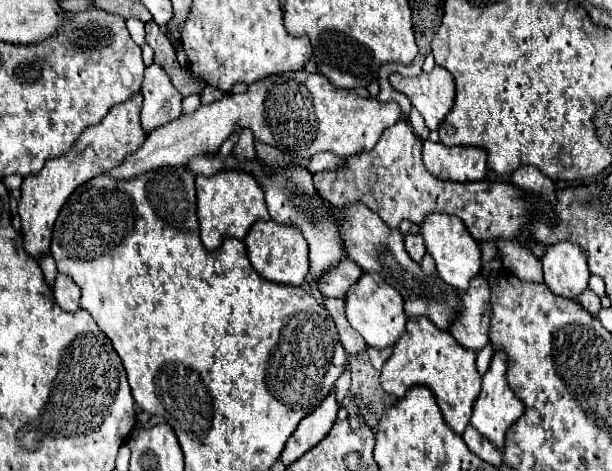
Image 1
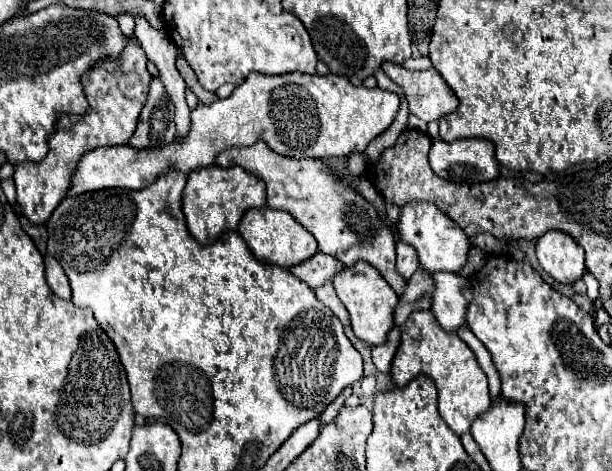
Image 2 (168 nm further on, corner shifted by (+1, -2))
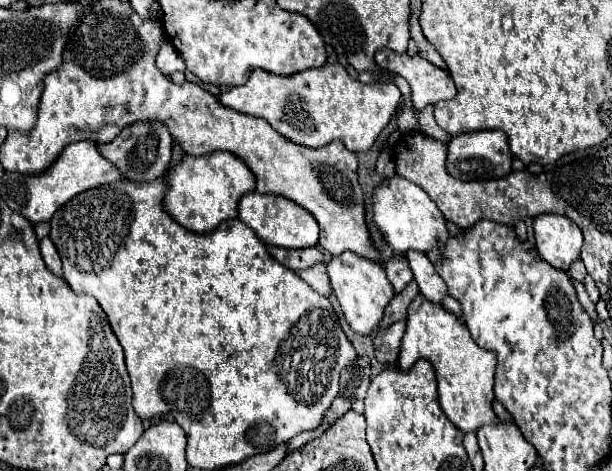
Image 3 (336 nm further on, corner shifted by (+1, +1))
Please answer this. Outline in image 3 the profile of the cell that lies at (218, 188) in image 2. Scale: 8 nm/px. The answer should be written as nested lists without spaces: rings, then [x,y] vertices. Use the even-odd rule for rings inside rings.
[[[207,153],[201,157],[187,155],[177,167],[173,167],[173,175],[169,177],[169,193],[165,195],[165,209],[171,217],[193,233],[211,233],[225,219],[237,217],[239,199],[255,191],[253,171],[241,161],[233,157],[233,153]]]

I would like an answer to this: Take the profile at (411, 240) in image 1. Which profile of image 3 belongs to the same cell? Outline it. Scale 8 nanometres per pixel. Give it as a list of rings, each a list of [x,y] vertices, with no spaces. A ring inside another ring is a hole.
[[[405,257],[389,259],[385,263],[385,271],[387,271],[387,277],[389,277],[389,281],[397,293],[413,279],[413,271],[409,269],[409,263],[405,261]]]

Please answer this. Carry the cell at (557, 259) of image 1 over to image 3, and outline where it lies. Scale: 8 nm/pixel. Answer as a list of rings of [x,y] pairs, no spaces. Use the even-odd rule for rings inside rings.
[[[539,215],[533,219],[535,247],[549,265],[567,271],[579,259],[583,235],[579,227],[563,215]]]

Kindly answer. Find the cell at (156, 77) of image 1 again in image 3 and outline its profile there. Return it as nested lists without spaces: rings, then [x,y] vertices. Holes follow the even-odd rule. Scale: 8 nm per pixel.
[[[145,121],[145,123],[129,125],[111,141],[111,145],[107,145],[107,143],[99,145],[99,151],[107,161],[111,161],[113,165],[117,165],[121,169],[125,179],[151,181],[151,179],[161,177],[167,171],[167,165],[171,159],[171,143],[173,143],[173,137],[163,123]]]

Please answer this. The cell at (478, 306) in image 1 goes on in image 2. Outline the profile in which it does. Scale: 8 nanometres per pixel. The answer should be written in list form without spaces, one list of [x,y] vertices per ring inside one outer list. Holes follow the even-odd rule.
[[[433,272],[429,276],[435,284],[431,310],[445,330],[457,332],[457,328],[465,324],[465,308],[471,300],[471,284],[467,278],[451,272]]]

